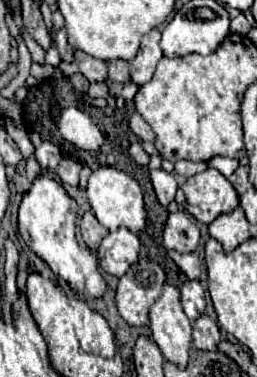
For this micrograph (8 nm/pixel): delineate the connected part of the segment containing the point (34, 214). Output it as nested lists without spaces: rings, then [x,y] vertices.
[[[38,177],[34,179],[28,193],[24,193],[20,209],[18,209],[18,233],[26,241],[26,245],[48,263],[48,267],[64,279],[74,293],[84,299],[100,297],[106,291],[106,283],[98,271],[98,259],[88,248],[81,247],[76,241],[77,204],[64,191],[62,183]]]

